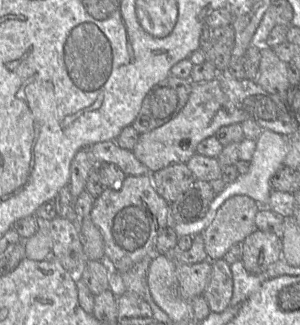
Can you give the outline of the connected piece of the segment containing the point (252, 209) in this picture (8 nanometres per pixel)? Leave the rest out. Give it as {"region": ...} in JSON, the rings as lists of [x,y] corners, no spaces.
{"region":[[[247,195],[228,198],[216,211],[202,236],[208,260],[224,257],[236,243],[242,243],[256,228],[255,216],[261,206]]]}

